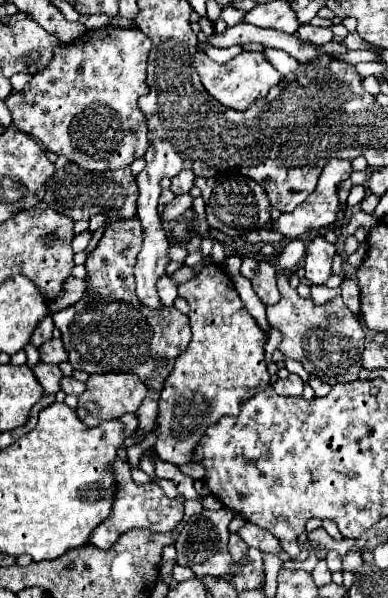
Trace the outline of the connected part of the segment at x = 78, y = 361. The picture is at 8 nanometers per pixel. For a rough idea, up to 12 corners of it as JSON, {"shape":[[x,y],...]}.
{"shape":[[139,219],[109,223],[85,297],[53,313],[73,369],[147,385],[135,431],[191,341],[187,315],[141,307]]}

